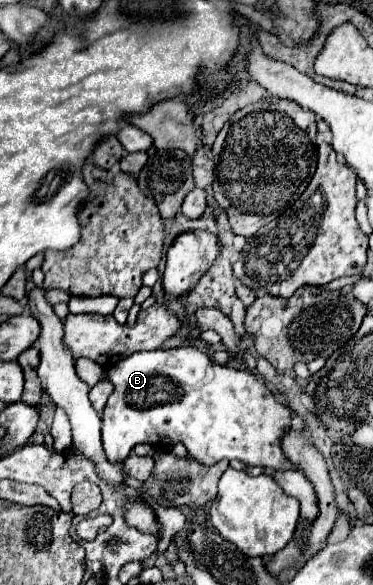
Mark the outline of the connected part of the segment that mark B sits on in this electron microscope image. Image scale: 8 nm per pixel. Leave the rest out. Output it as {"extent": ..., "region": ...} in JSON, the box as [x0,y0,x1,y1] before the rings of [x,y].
{"extent":[102,346,294,470],"region":[[[186,346],[186,348],[174,348],[174,350],[136,352],[136,354],[128,356],[128,358],[124,358],[124,360],[116,362],[112,368],[108,368],[108,380],[112,382],[114,392],[112,392],[112,396],[108,398],[106,408],[124,408],[124,410],[126,410],[126,418],[130,418],[130,422],[126,422],[126,424],[102,424],[102,444],[104,444],[104,452],[106,452],[108,462],[112,462],[112,464],[124,462],[124,460],[128,458],[128,454],[132,452],[132,448],[134,448],[136,444],[140,444],[140,442],[142,442],[142,444],[151,445],[162,444],[162,442],[164,442],[164,446],[170,444],[170,442],[172,442],[172,444],[182,442],[182,444],[186,446],[188,454],[190,454],[196,462],[200,462],[200,464],[204,464],[204,466],[212,466],[212,464],[216,464],[216,462],[220,462],[220,460],[234,460],[234,458],[236,458],[236,460],[240,460],[240,462],[244,462],[244,464],[248,464],[248,466],[264,466],[264,468],[272,468],[272,470],[292,468],[292,464],[290,464],[290,462],[286,460],[286,456],[282,454],[280,438],[282,438],[284,430],[290,428],[290,422],[292,422],[294,414],[292,414],[284,404],[280,404],[280,402],[272,396],[272,392],[266,388],[266,384],[260,382],[260,380],[258,380],[252,372],[248,372],[248,370],[236,370],[236,368],[220,366],[220,364],[212,362],[204,352],[200,352],[200,350],[192,348],[192,346]]]}

